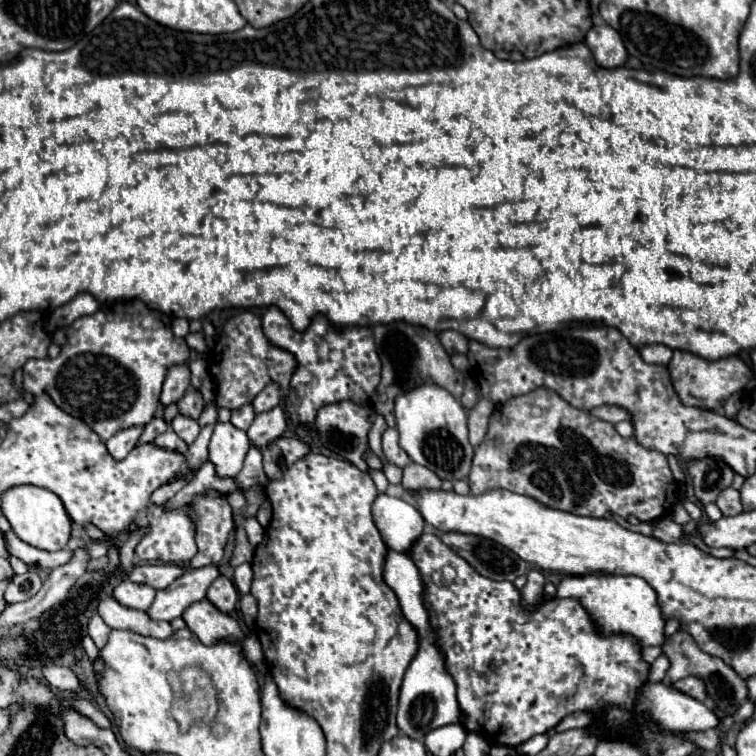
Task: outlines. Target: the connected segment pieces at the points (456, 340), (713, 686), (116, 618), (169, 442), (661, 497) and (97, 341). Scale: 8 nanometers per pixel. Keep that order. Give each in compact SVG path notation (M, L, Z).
M440 331L438 339L440 339L440 343L448 355L468 351L468 339L464 335L460 335L458 331Z
M676 631L664 645L662 651L668 655L670 659L670 669L664 677L666 685L676 683L678 679L686 677L686 675L698 675L706 681L708 685L708 697L716 699L716 707L718 709L726 709L726 707L740 707L746 699L748 699L748 689L746 689L746 681L736 675L736 671L732 671L732 667L728 667L722 659L716 659L704 651L700 651L700 647L696 645L696 641L692 639L692 635L688 635L686 631Z
M114 597L102 599L98 603L98 615L112 629L130 629L134 633L150 635L156 639L166 639L174 633L168 621L154 621L148 617L146 611L124 607Z
M168 429L168 431L162 433L162 435L158 435L158 437L154 439L154 443L156 443L158 447L168 449L168 451L178 451L178 453L188 451L188 445L186 445L186 443L172 431L172 429Z
M540 387L528 395L508 399L492 413L488 433L476 449L468 483L474 495L490 491L494 487L504 487L514 493L530 495L548 507L584 517L620 515L626 519L628 515L636 515L640 521L652 521L664 517L670 511L670 499L672 503L676 499L676 485L668 481L670 477L672 473L666 455L656 449L642 447L640 443L636 443L634 437L620 437L612 423L596 419L590 411L576 409L560 399L556 391Z
M136 299L128 303L116 303L96 311L94 315L76 319L76 323L68 327L68 343L62 347L56 359L28 359L28 363L22 367L24 389L32 395L42 395L46 391L60 409L86 421L102 441L108 441L118 431L132 425L146 425L154 417L168 367L186 363L188 357L190 347L184 339L172 333L170 317L148 309L148 305Z

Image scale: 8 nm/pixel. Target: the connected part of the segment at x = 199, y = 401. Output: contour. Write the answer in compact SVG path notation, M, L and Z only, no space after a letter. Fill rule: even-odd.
M190 387L190 389L184 393L184 397L178 401L178 411L180 411L182 415L192 417L192 419L198 419L200 413L202 413L202 409L204 409L202 393L200 393L198 389L194 389L194 387Z

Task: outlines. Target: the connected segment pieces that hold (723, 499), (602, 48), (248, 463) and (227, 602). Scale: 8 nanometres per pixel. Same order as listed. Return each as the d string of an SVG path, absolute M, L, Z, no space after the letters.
M726 487L724 491L720 491L720 499L716 499L716 505L720 507L722 515L738 515L738 513L742 513L740 493L734 487Z
M594 25L586 35L586 45L592 51L598 67L614 69L626 63L626 47L620 33L608 25Z
M252 447L244 459L244 467L240 471L240 475L236 475L236 481L240 483L242 489L248 489L250 485L256 485L256 483L268 483L268 477L262 469L262 455L260 455L260 449L258 447Z
M220 575L208 589L206 599L216 605L222 613L234 613L236 609L236 601L238 601L238 591L232 585L230 579L226 579L224 575Z

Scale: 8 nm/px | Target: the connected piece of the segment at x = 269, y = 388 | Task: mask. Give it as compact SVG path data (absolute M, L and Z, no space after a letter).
M268 383L258 395L256 399L252 401L254 405L254 411L256 413L264 413L264 411L270 411L272 407L276 407L280 403L280 397L282 397L282 391L276 383Z

